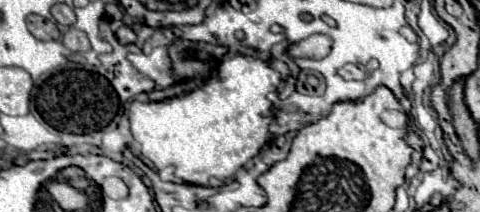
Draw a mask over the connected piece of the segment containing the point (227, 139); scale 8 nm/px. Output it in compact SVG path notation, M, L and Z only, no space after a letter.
M235 53L229 59L221 59L201 87L163 99L163 101L133 101L131 103L131 133L141 147L141 153L153 161L157 169L173 167L173 175L183 183L211 185L231 177L243 167L259 149L267 143L269 125L275 121L273 103L267 99L271 91L277 91L281 75L271 61L259 55Z

